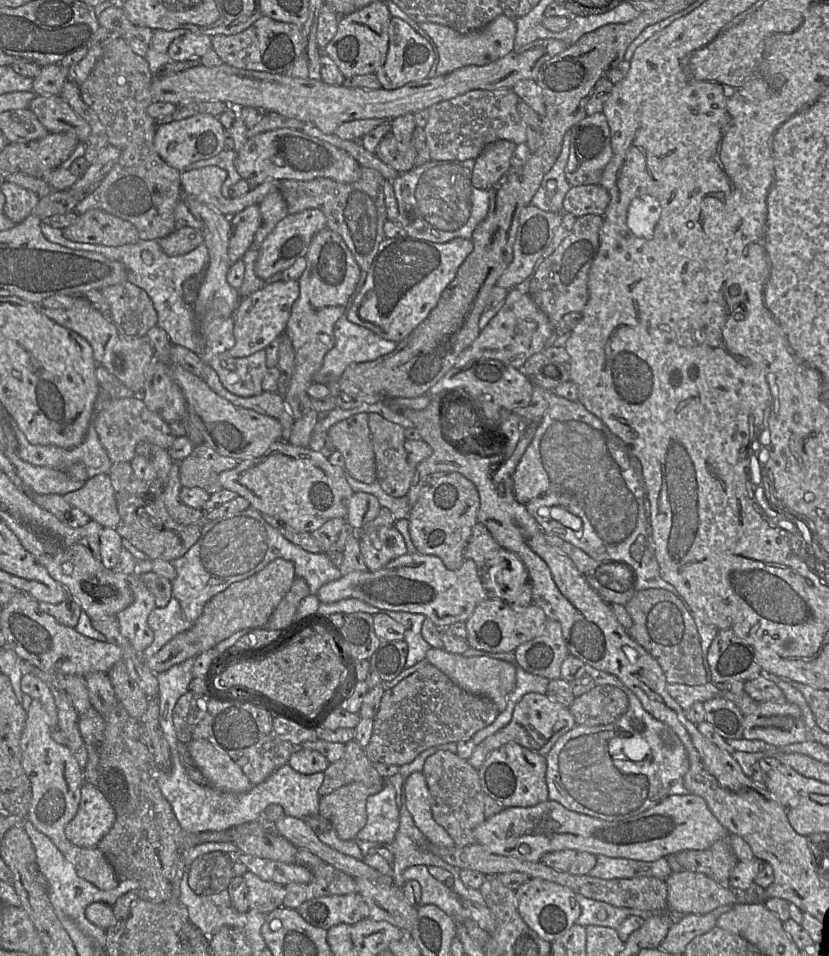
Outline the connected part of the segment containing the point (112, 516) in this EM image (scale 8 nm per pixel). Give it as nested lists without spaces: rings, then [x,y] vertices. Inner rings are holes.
[[[108,473],[89,478],[82,488],[63,495],[63,498],[104,528],[115,529],[120,521],[115,492]]]

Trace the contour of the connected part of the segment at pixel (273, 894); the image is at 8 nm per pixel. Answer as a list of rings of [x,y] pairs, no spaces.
[[[249,870],[242,877],[248,887],[250,909],[268,914],[274,909],[283,906],[286,895],[285,885],[262,880]]]

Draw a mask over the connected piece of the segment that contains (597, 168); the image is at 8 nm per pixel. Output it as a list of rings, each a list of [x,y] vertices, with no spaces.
[[[603,112],[587,115],[573,128],[566,178],[571,187],[600,184],[603,171],[613,157],[607,118]]]

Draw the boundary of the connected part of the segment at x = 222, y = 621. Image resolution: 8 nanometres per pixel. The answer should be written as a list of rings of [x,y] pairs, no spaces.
[[[277,558],[253,576],[232,583],[205,604],[201,615],[190,629],[177,634],[157,653],[145,659],[145,665],[157,674],[214,648],[237,631],[264,627],[274,609],[290,590],[295,577],[293,562]]]

